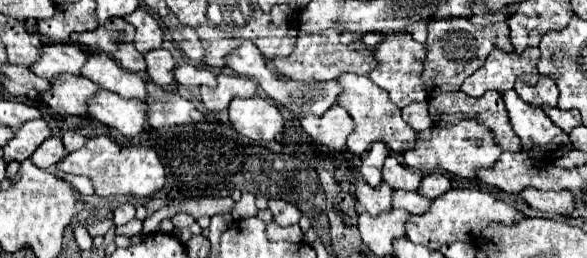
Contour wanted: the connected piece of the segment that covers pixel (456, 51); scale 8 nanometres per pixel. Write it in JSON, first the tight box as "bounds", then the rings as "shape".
{"bounds":[423,18,513,98],"shape":[[[444,18],[430,22],[427,31],[427,60],[423,68],[423,86],[429,98],[437,94],[457,92],[461,88],[461,82],[469,78],[475,70],[479,70],[479,66],[483,66],[491,50],[499,48],[505,52],[513,52],[510,29],[506,22],[480,26],[473,24],[469,18]]]}

